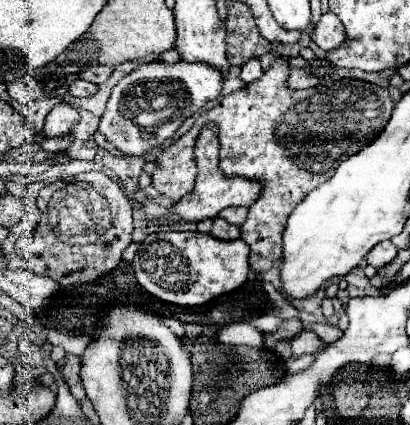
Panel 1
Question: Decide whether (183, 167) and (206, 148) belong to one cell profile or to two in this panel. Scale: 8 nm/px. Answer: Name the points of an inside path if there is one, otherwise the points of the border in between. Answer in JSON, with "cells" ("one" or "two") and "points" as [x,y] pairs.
{"cells":"two","points":[[175,203],[192,193],[195,180],[195,165],[197,163],[194,150],[203,127]]}

